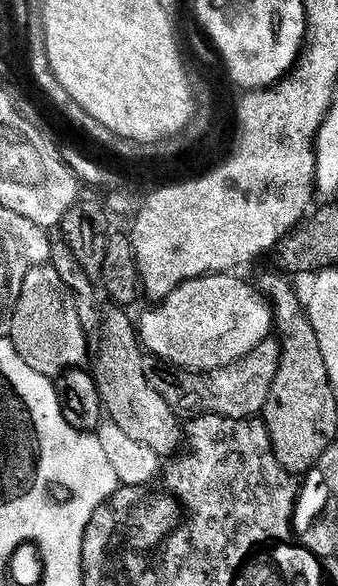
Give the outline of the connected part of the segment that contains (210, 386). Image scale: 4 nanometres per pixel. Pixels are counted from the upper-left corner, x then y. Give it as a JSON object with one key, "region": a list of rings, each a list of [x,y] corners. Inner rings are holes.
{"region":[[[268,337],[252,348],[248,356],[219,370],[179,370],[161,358],[150,356],[144,361],[144,376],[151,388],[169,404],[171,411],[183,410],[186,416],[218,414],[220,417],[250,420],[253,414],[254,417],[261,415],[281,358],[281,341]]]}

